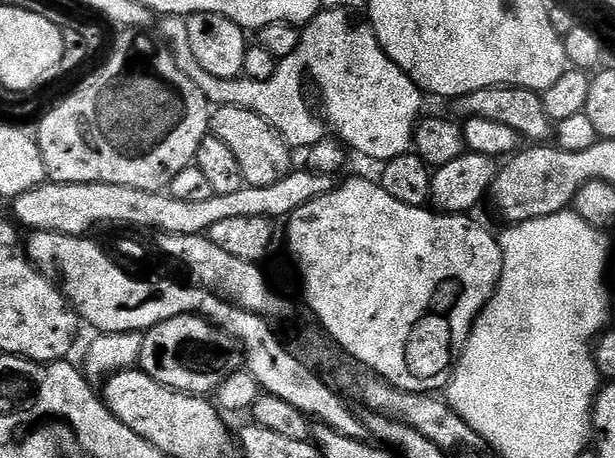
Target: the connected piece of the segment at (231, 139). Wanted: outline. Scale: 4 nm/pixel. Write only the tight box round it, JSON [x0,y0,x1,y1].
[210,107,292,187]

